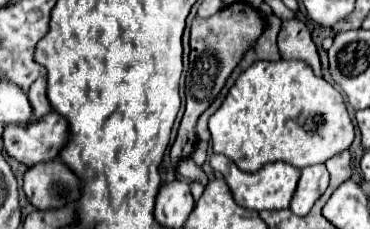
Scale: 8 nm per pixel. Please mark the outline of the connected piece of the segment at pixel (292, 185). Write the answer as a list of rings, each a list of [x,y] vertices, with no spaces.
[[[212,153],[210,165],[212,165],[212,169],[218,169],[222,173],[224,181],[228,183],[228,187],[232,191],[234,201],[240,207],[250,209],[250,211],[258,211],[258,213],[260,211],[288,209],[290,207],[290,201],[292,201],[292,195],[296,191],[296,185],[298,185],[298,177],[300,177],[300,171],[296,171],[292,165],[282,163],[282,161],[280,163],[268,163],[258,173],[242,173],[230,159],[226,159],[224,155]]]

